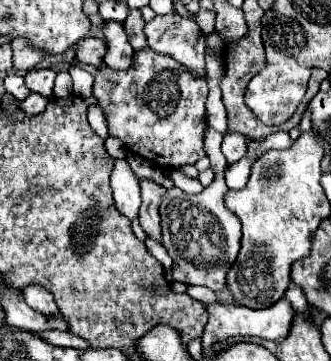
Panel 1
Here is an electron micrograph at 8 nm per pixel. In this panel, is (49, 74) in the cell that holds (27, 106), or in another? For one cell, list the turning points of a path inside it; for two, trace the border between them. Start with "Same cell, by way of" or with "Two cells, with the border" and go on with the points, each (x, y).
Two cells, with the border (32, 92), (38, 93), (40, 94), (40, 96), (50, 98)

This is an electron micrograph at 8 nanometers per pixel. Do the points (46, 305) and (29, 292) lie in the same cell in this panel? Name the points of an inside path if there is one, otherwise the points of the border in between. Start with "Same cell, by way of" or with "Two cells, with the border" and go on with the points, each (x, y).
Same cell, by way of (38, 299)

